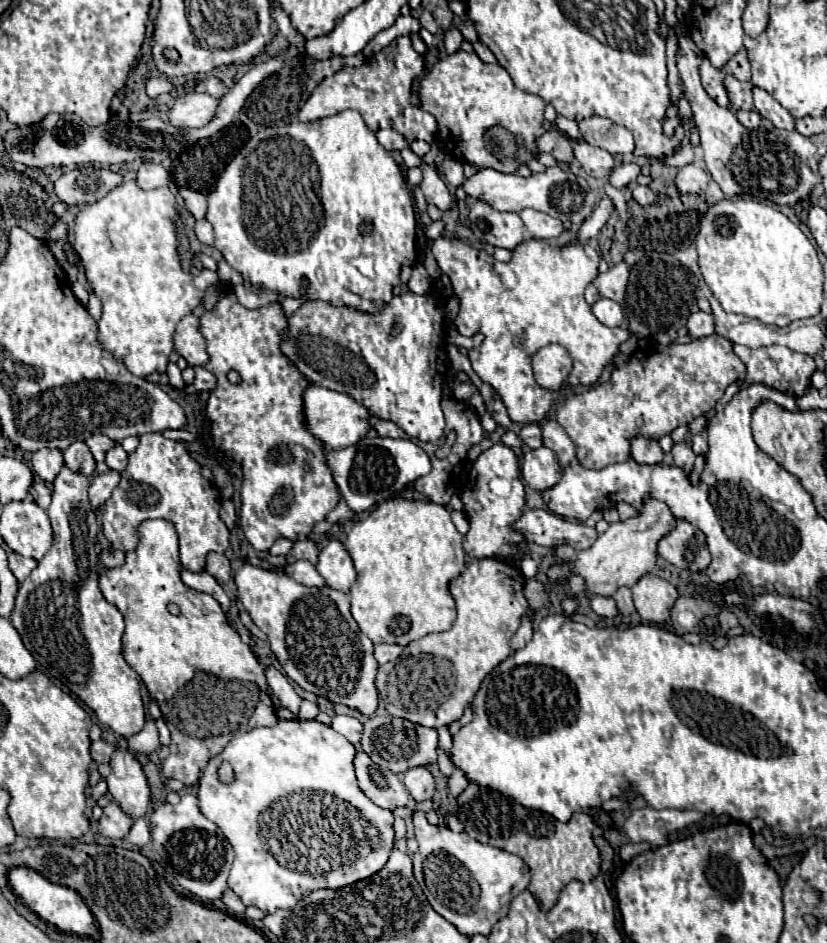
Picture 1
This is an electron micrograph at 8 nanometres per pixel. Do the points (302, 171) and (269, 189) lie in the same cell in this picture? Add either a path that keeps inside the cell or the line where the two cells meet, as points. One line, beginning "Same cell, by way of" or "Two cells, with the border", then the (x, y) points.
Same cell, by way of (282, 163)

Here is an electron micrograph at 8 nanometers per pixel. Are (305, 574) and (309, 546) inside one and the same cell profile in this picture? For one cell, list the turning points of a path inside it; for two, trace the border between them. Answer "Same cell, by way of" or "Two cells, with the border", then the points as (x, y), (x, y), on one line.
Two cells, with the border (288, 563), (293, 563), (297, 560), (305, 559), (308, 560), (308, 563), (316, 565)

